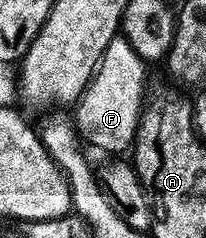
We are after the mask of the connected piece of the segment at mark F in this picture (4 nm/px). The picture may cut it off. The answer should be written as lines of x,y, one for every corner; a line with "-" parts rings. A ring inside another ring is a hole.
115,38
109,43
75,108
75,127
86,145
94,144
105,152
113,152
109,154
121,154
132,145
147,83
145,68
146,61
131,50
125,39

